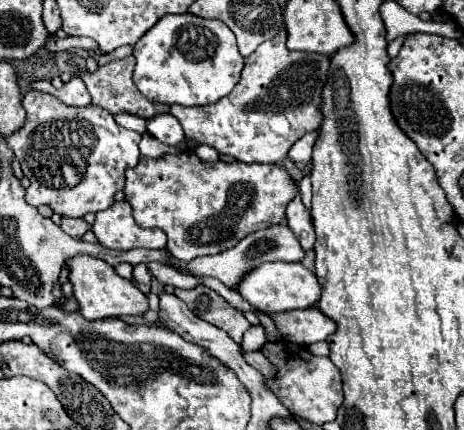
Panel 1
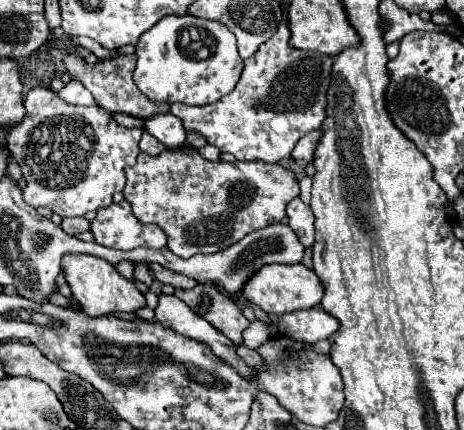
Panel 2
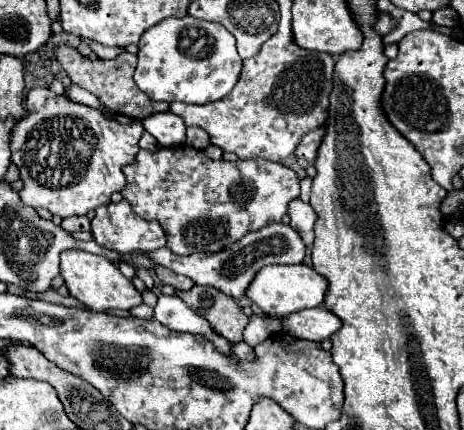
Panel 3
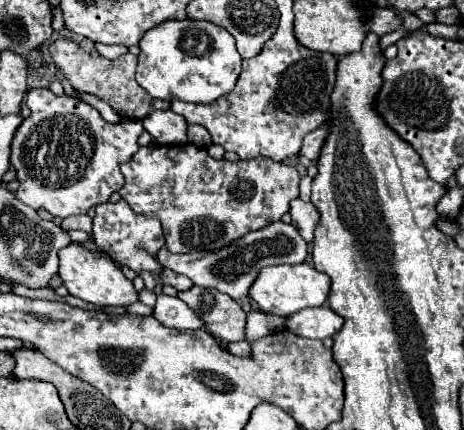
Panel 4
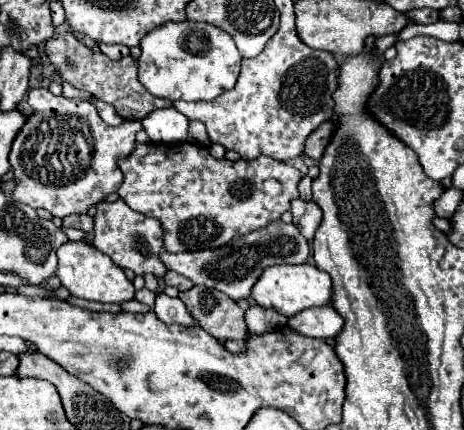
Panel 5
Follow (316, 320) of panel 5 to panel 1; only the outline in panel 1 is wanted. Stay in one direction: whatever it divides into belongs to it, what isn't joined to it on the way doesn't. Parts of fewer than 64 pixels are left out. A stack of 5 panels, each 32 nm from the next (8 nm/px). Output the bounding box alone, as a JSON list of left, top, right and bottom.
[270,306,336,346]

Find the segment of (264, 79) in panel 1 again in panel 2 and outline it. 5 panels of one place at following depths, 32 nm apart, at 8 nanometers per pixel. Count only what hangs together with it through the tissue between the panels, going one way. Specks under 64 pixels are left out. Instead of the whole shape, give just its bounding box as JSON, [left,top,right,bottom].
[170,8,332,162]

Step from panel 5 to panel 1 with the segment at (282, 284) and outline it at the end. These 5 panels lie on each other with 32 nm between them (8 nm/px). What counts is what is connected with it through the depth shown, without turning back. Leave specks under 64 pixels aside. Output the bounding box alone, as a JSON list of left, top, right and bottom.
[236,262,320,314]

